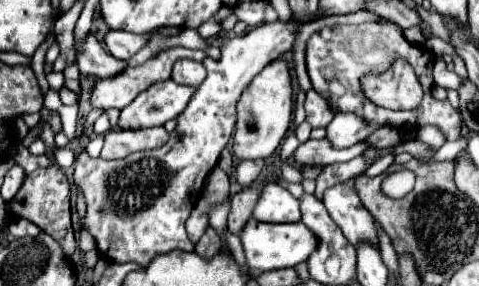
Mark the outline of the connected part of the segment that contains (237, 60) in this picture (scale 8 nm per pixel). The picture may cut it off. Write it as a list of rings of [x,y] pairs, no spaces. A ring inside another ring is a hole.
[[[292,16],[292,20],[288,20],[288,22],[282,22],[282,20],[264,22],[264,24],[260,24],[260,26],[254,26],[250,32],[246,32],[246,34],[242,34],[242,36],[226,38],[224,44],[220,46],[220,58],[218,58],[218,60],[206,58],[206,60],[202,62],[204,68],[206,68],[206,72],[208,72],[208,76],[206,76],[206,80],[202,82],[202,86],[194,92],[194,96],[192,96],[188,108],[186,108],[182,114],[178,114],[178,118],[176,118],[176,128],[170,132],[170,138],[168,138],[168,142],[166,142],[164,146],[160,146],[160,148],[156,148],[156,150],[134,152],[134,156],[130,154],[130,156],[126,156],[126,158],[122,158],[122,160],[102,160],[102,158],[92,160],[86,152],[82,152],[82,154],[78,156],[78,160],[74,162],[74,182],[76,182],[76,186],[82,188],[84,198],[86,198],[86,222],[84,222],[84,228],[90,230],[90,234],[96,238],[98,252],[100,252],[104,258],[108,258],[108,260],[112,260],[112,262],[136,262],[136,264],[140,264],[140,266],[148,266],[148,264],[150,264],[150,258],[154,258],[156,254],[166,254],[166,252],[176,250],[176,248],[178,248],[178,250],[194,250],[194,244],[192,244],[192,242],[188,240],[188,236],[186,236],[184,222],[188,220],[190,212],[194,210],[194,204],[198,202],[198,198],[200,198],[200,194],[202,194],[206,176],[216,168],[218,158],[220,158],[220,152],[222,152],[222,150],[226,148],[226,144],[230,142],[230,136],[232,136],[234,124],[236,124],[236,102],[238,102],[238,96],[242,94],[242,90],[246,88],[246,84],[250,84],[250,80],[252,80],[268,62],[272,62],[274,58],[278,58],[278,56],[282,56],[282,54],[286,54],[286,52],[290,52],[290,50],[294,48],[296,34],[298,34],[300,26],[304,26],[304,24],[298,24],[298,20],[294,20],[294,16]]]

